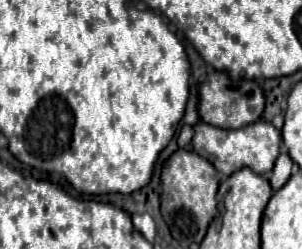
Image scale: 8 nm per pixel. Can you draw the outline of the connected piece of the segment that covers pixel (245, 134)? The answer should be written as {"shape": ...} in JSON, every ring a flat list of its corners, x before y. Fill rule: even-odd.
{"shape":[[257,120,253,124,247,124,237,130,223,130,205,122,197,122,193,126,195,134,191,140,191,148,207,158,223,176,233,174,235,170,241,170,243,166,249,166,257,174,265,174,273,168,277,156,279,156,279,144,281,144,281,132,265,120]]}

